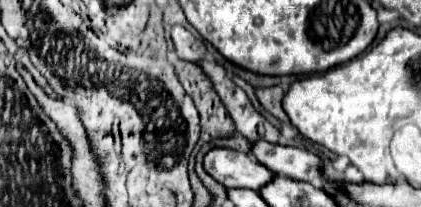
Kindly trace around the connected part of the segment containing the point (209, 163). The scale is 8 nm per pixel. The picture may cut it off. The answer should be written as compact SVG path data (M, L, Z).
M215 148L211 150L205 160L205 170L219 180L225 188L249 188L249 190L261 190L269 180L273 180L273 172L269 172L263 164L257 164L253 156Z

